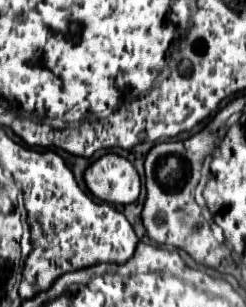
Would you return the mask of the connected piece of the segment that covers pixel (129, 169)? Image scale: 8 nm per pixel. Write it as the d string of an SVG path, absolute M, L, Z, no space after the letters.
M114 152L94 160L84 170L84 182L96 198L108 204L130 204L140 194L138 172L126 158Z

